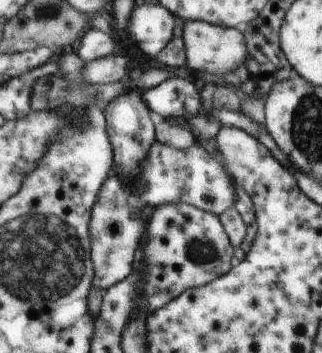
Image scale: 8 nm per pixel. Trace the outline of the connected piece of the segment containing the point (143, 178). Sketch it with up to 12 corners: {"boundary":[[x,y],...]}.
{"boundary":[[156,139],[136,176],[113,170],[90,228],[94,287],[134,272],[160,208],[221,216],[227,169]]}

